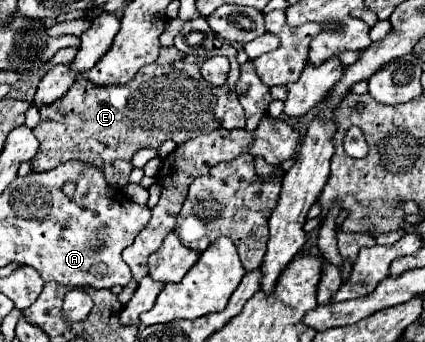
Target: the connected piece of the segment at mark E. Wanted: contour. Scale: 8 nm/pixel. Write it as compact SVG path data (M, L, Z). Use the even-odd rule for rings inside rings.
M223 43L215 55L225 55L231 61L231 75L223 85L211 85L201 77L205 57L183 55L175 47L161 49L159 59L153 65L145 65L129 85L95 87L85 79L77 79L61 101L39 109L41 121L33 133L41 145L29 161L31 171L49 171L65 161L77 159L87 165L97 165L111 187L125 187L133 169L131 157L139 149L157 149L167 139L181 145L219 127L243 129L245 113L235 93L239 79L237 49Z

